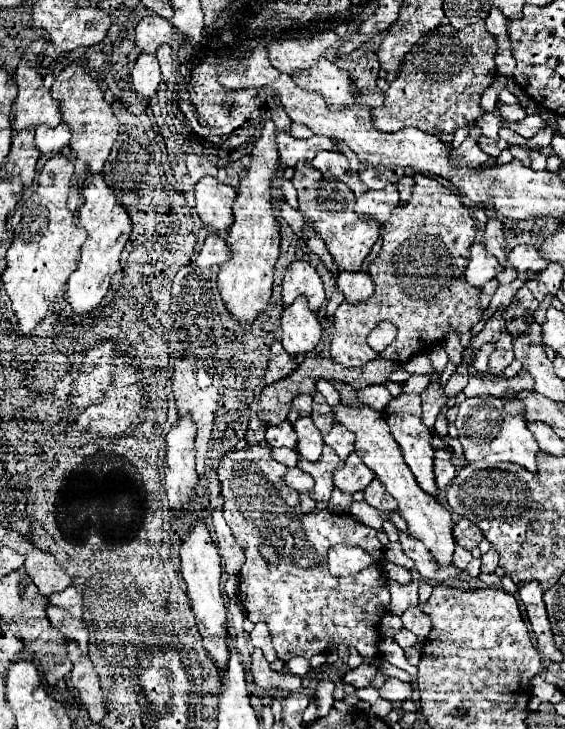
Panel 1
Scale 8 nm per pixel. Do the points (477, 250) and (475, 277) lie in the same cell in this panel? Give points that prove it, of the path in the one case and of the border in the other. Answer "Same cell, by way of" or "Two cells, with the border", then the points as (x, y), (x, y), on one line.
Same cell, by way of (480, 263)

